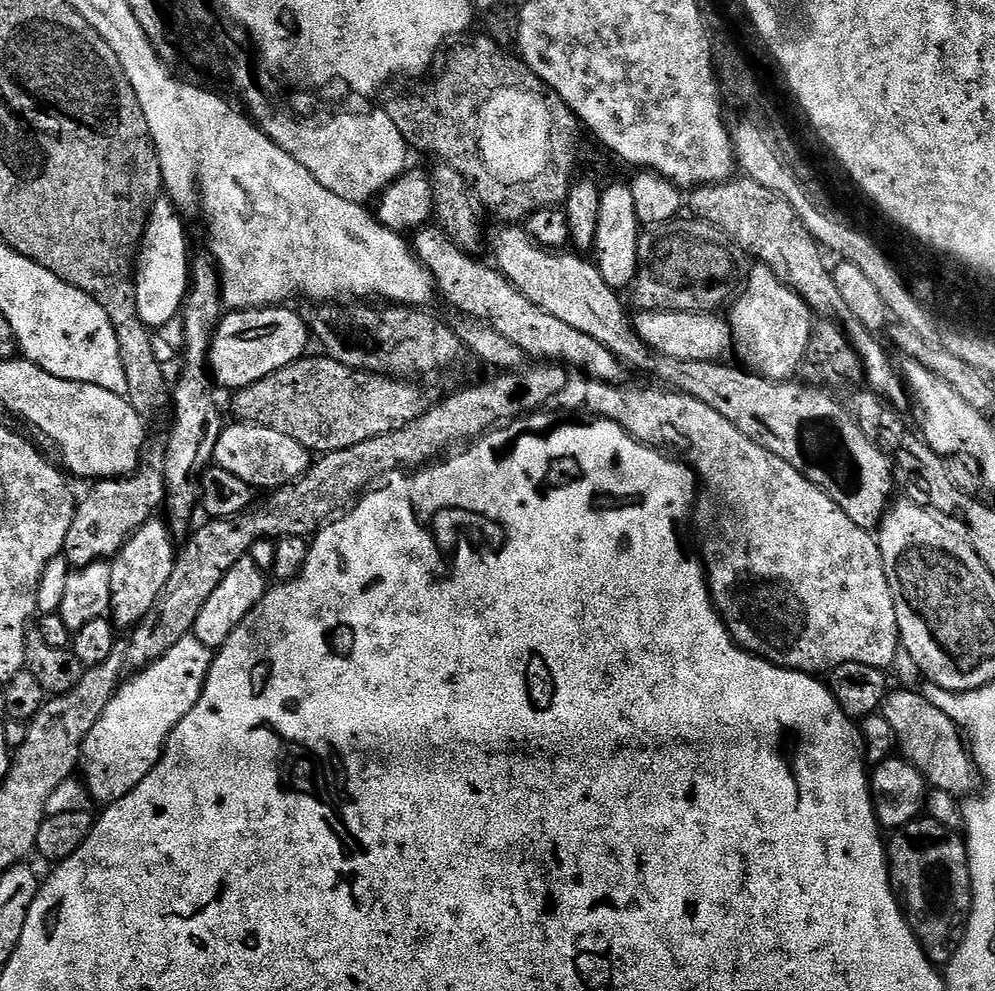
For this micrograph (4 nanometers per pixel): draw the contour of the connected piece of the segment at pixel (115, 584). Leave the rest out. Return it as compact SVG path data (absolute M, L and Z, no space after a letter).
M160 518L147 520L129 538L126 546L122 546L120 553L111 561L110 570L110 616L117 629L131 630L142 618L146 618L146 614L150 614L154 602L166 586L166 580L170 578L170 570L174 570L177 551L177 541L167 523Z

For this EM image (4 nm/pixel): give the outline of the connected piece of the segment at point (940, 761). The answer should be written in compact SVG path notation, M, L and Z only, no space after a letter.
M900 686L889 691L882 705L882 715L886 722L890 722L890 730L894 730L899 755L909 760L932 788L946 790L957 798L977 791L976 763L972 760L962 729L937 706L926 702L920 690Z

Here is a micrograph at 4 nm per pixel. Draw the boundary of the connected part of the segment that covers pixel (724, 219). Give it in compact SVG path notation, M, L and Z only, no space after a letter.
M733 178L691 189L686 196L686 208L692 211L689 213L695 219L720 229L737 249L748 251L753 261L770 266L783 284L790 285L811 306L819 319L839 324L864 364L864 380L871 391L897 410L904 410L910 404L910 396L898 368L892 365L887 350L876 341L879 339L866 331L858 318L854 318L850 306L846 306L842 294L838 294L830 264L824 261L825 253L806 226L802 226L802 218L798 218L794 206L790 206L786 198L774 194L774 190L766 190L766 186L758 186L758 182L753 180Z

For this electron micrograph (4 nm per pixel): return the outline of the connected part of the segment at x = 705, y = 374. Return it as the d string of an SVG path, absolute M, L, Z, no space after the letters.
M500 226L500 229L498 229L496 232L496 237L494 237L493 240L491 237L490 248L491 244L493 256L493 258L491 257L491 259L494 261L495 267L498 269L498 271L500 271L503 274L505 278L508 279L508 281L512 283L514 287L516 287L519 290L519 292L521 292L522 294L526 294L526 298L530 298L530 302L534 302L534 306L542 306L542 310L546 310L546 314L554 314L554 318L558 318L559 320L561 320L561 322L566 322L566 326L574 326L574 330L582 330L582 334L590 334L590 338L594 338L602 346L606 346L606 350L610 350L611 352L613 352L613 354L615 354L615 356L618 359L623 361L623 363L626 366L629 366L631 369L632 367L638 368L640 371L646 372L650 376L654 376L656 379L658 379L655 381L658 381L661 385L667 386L669 389L675 390L677 392L685 392L685 394L687 394L687 396L689 396L690 398L698 398L698 402L706 402L706 406L710 406L710 410L718 410L718 414L722 414L722 418L727 418L733 426L738 426L738 430L742 430L742 434L746 434L746 438L750 438L750 442L758 442L758 446L762 446L766 450L770 450L770 454L778 454L778 458L782 458L782 462L790 462L790 466L794 466L794 470L798 470L799 472L801 472L801 474L803 474L805 478L807 478L810 482L814 482L814 486L818 486L830 498L834 498L834 502L838 502L838 506L842 506L842 510L846 510L846 514L849 515L849 517L853 519L854 522L858 522L858 526L862 526L863 528L867 528L869 530L879 529L880 522L881 520L883 520L885 512L888 511L890 505L893 503L894 500L894 495L892 496L892 476L894 477L894 465L892 461L886 458L886 454L882 454L882 450L878 450L878 446L874 446L874 442L870 442L870 438L866 438L866 434L862 431L862 429L860 429L860 427L858 426L858 422L854 417L852 417L852 413L848 411L847 407L845 407L845 405L841 403L841 401L839 404L839 402L836 401L830 393L823 392L823 390L828 390L825 390L823 387L820 387L821 389L807 388L806 385L796 384L797 382L793 382L792 380L765 380L763 376L757 376L755 372L749 372L745 370L743 367L735 366L736 368L731 368L730 365L724 364L728 362L713 362L710 360L703 360L702 362L686 362L685 360L679 360L678 358L666 358L666 354L658 354L654 351L653 348L648 348L646 346L646 342L642 342L642 338L638 338L638 334L636 333L633 321L630 319L630 316L627 316L627 314L624 313L624 304L622 301L620 301L621 293L617 291L617 289L611 288L610 286L606 286L606 278L602 278L602 274L600 273L600 271L598 271L595 263L593 263L591 259L583 260L583 258L580 256L571 256L571 254L568 253L568 250L549 250L547 248L544 248L540 244L536 243L536 241L533 240L532 237L524 231L523 227L520 226Z

